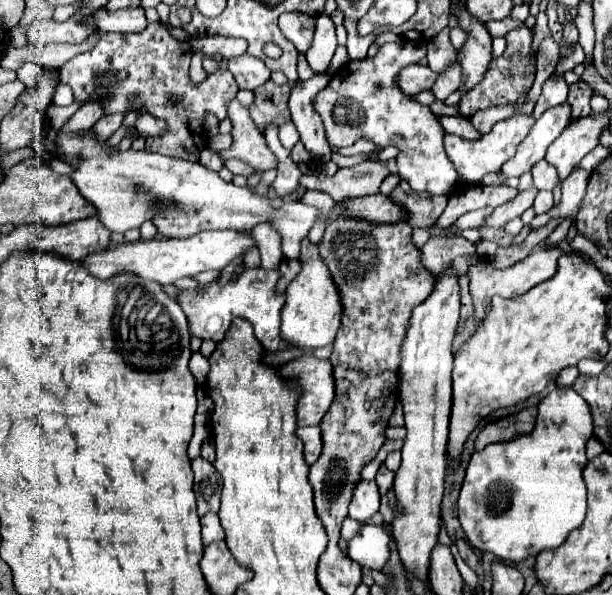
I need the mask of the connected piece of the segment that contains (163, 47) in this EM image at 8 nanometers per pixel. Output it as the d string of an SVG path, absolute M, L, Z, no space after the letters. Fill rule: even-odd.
M159 22L149 24L143 34L123 34L123 32L107 32L97 42L97 46L85 54L75 56L67 64L59 68L59 78L73 88L75 100L85 102L91 94L97 92L95 76L115 70L125 72L127 82L119 82L109 98L103 102L105 112L125 112L131 108L145 110L155 118L163 118L169 124L169 132L161 138L149 138L147 150L159 152L167 156L177 156L185 160L197 160L199 152L207 146L207 136L203 134L201 122L207 112L213 112L219 120L227 116L227 102L236 97L239 86L229 72L227 64L223 64L219 72L207 76L201 84L193 84L189 78L189 62L191 48L187 42L177 42Z

